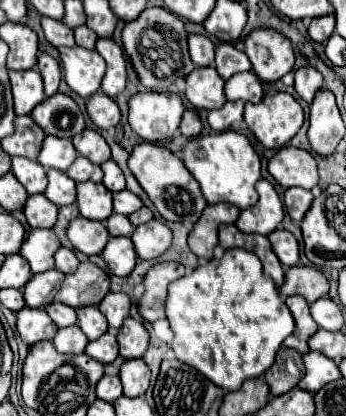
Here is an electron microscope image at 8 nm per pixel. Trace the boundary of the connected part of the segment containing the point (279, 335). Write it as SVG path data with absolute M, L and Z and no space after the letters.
M227 249L221 259L211 259L207 265L199 265L191 275L185 275L185 277L173 281L173 283L169 285L169 297L167 297L167 303L165 303L165 305L167 305L167 319L169 319L171 329L173 329L173 333L175 333L173 343L171 343L171 349L175 351L177 359L183 361L183 363L187 363L187 365L191 365L191 367L195 367L199 373L203 373L207 379L211 379L211 381L213 381L217 387L221 387L223 391L237 391L237 389L243 385L245 379L261 377L261 375L273 365L275 353L277 353L277 349L281 347L281 343L285 341L285 337L291 335L293 329L295 329L293 315L289 313L287 305L281 301L275 283L271 283L271 279L263 273L263 267L261 267L259 259L257 259L251 251L245 251L245 249Z

